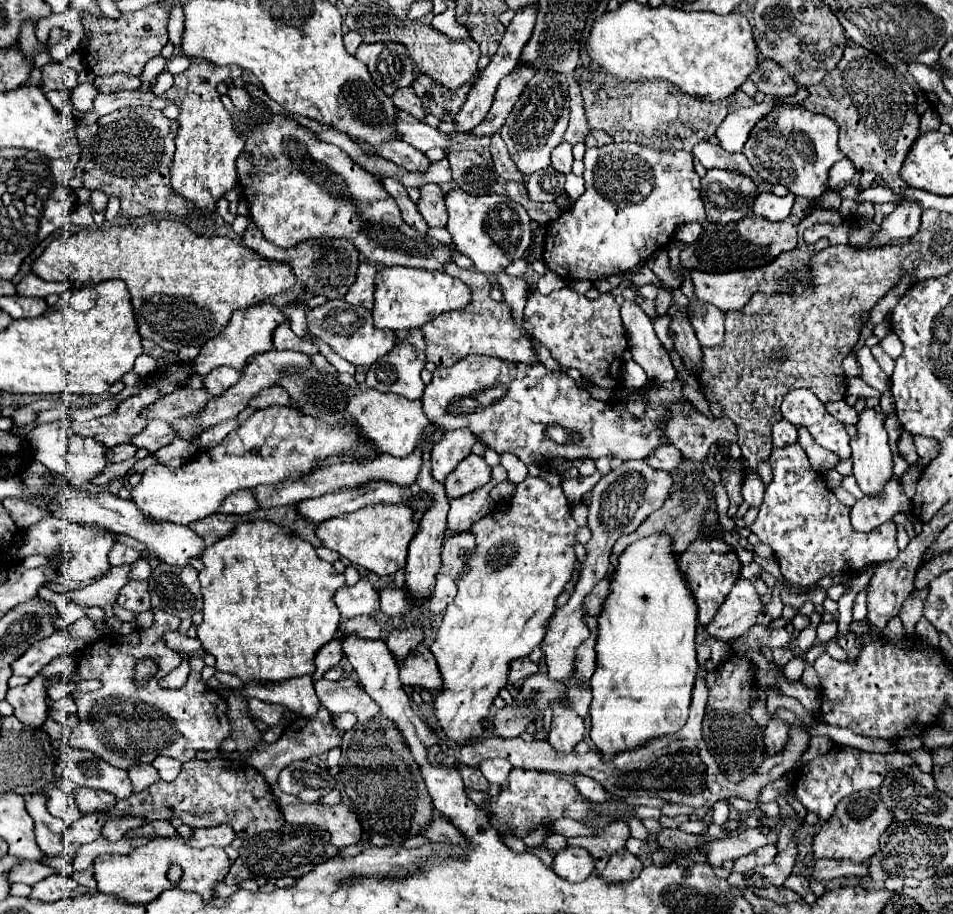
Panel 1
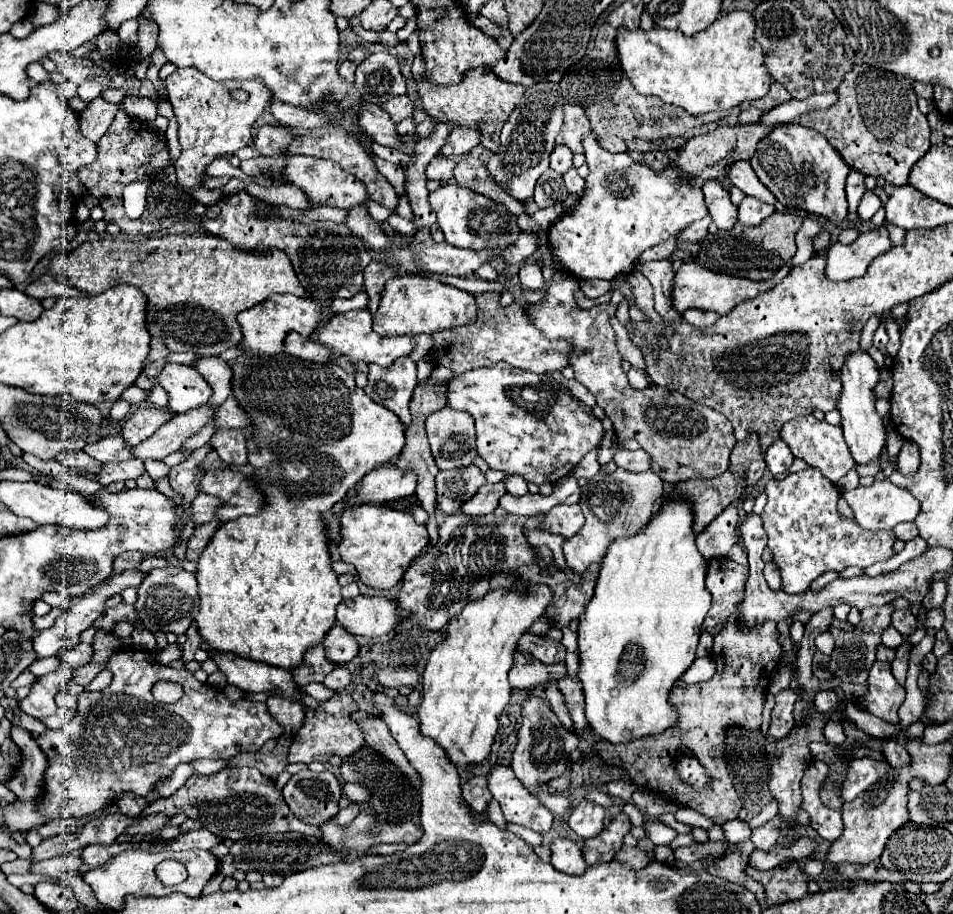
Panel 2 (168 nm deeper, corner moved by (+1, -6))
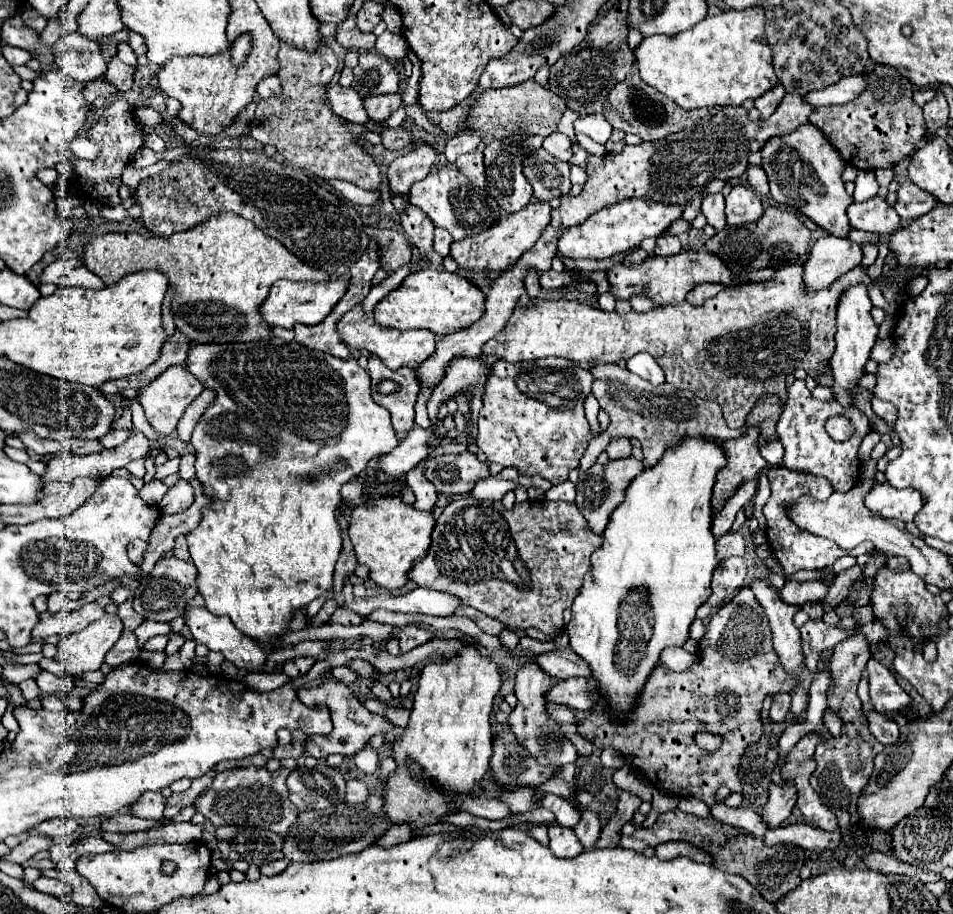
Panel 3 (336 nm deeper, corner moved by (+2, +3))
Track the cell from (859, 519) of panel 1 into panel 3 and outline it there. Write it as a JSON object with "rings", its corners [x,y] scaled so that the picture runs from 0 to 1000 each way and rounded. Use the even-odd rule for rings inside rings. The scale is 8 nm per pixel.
{"rings":[[[933,527],[918,530],[908,543],[908,556],[920,560],[927,567],[941,567],[948,571],[956,571],[960,562],[966,558],[966,554],[969,545],[962,536],[941,536]]]}

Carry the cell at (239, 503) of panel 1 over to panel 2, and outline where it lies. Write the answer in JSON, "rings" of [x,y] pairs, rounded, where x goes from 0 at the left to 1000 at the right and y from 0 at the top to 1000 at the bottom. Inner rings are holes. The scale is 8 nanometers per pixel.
{"rings":[[[208,539],[208,542],[204,544],[204,548],[199,550],[199,561],[201,561],[204,574],[212,574],[212,572],[222,570],[222,566],[225,566],[225,561],[227,561],[229,557],[231,557],[231,553],[229,553],[229,546],[227,546],[227,544]]]}

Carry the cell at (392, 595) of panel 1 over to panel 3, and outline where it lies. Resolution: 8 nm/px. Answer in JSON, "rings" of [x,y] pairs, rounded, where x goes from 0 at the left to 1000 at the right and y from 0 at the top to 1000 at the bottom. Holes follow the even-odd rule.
{"rings":[[[488,540],[465,556],[452,582],[450,604],[431,621],[429,632],[438,641],[475,650],[486,663],[496,663],[534,687],[561,687],[570,694],[584,694],[580,689],[591,687],[591,670],[599,665],[605,648],[610,648],[612,632],[620,621],[620,608],[633,591],[618,582],[614,573],[603,549],[576,549],[570,545],[553,547],[532,558],[526,549],[501,547]]]}

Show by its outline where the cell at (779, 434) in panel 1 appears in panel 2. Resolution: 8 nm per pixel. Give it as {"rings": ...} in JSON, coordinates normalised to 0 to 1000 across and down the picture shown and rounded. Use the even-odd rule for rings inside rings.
{"rings":[[[814,480],[804,493],[804,507],[806,507],[806,515],[810,520],[827,515],[831,504],[833,504],[833,498],[829,496],[829,491],[825,491],[825,485],[818,480]]]}

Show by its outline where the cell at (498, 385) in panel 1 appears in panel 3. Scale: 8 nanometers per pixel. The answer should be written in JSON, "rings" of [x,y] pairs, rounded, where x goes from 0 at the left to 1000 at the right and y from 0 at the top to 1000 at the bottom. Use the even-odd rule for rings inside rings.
{"rings":[[[570,392],[563,394],[559,403],[551,398],[522,394],[509,420],[507,446],[501,457],[501,488],[505,490],[505,495],[509,495],[511,505],[540,510],[549,521],[570,521],[580,530],[593,527],[597,516],[608,510],[608,503],[620,481],[618,464],[612,451],[612,438],[620,429],[620,418],[622,411],[616,405],[593,392]]]}

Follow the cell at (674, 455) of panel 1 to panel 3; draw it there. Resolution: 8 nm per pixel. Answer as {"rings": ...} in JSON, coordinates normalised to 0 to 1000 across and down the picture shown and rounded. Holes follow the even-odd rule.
{"rings":[[[645,479],[645,481],[641,481],[641,486],[637,488],[639,503],[658,501],[658,499],[662,499],[662,492],[664,492],[664,486],[660,484],[660,479]]]}

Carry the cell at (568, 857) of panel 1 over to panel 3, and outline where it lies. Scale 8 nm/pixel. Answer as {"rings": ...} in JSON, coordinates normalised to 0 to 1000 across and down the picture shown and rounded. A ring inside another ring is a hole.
{"rings":[[[578,902],[576,904],[576,930],[584,939],[601,939],[601,937],[608,937],[614,928],[605,919],[605,915],[603,915],[603,910],[599,906]]]}

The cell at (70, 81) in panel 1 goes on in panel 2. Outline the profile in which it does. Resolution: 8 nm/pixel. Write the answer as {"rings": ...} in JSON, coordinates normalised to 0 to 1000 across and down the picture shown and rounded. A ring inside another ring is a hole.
{"rings":[[[31,69],[29,84],[34,84],[38,91],[46,91],[50,89],[50,78],[44,73],[44,69]]]}

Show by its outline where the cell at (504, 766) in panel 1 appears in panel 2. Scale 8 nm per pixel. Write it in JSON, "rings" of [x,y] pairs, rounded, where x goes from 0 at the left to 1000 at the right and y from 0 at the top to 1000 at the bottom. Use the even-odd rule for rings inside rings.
{"rings":[[[518,837],[512,850],[512,861],[525,879],[529,896],[554,905],[562,911],[573,911],[579,905],[581,892],[546,857],[535,839]]]}

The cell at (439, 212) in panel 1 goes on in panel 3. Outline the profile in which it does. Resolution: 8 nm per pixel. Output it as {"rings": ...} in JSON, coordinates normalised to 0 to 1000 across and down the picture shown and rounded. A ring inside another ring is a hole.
{"rings":[[[456,249],[456,260],[454,260],[454,271],[456,271],[456,276],[461,276],[463,280],[469,280],[473,265],[475,265],[475,263],[473,263],[471,254],[467,254],[465,249]]]}

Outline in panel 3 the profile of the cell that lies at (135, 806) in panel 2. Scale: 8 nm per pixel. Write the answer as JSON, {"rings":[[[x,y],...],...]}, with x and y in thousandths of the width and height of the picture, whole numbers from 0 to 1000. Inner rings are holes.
{"rings":[[[152,867],[144,880],[137,882],[137,891],[144,895],[171,895],[173,873],[167,867]]]}

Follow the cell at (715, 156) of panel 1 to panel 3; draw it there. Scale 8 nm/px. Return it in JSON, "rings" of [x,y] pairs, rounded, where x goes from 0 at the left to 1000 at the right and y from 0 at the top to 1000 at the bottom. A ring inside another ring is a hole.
{"rings":[[[784,179],[784,199],[786,199],[786,204],[794,210],[794,212],[799,212],[799,214],[805,214],[807,212],[807,199],[805,199],[805,193],[803,193],[803,188],[801,188],[801,184],[799,182],[790,182],[790,179]]]}

